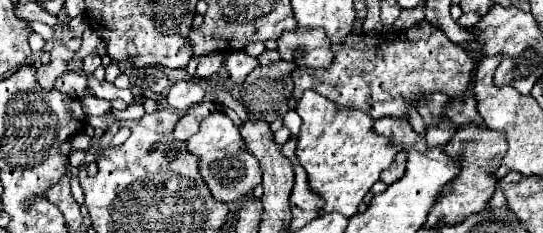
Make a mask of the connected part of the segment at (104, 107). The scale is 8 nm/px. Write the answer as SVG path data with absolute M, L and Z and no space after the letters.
M88 96L88 98L82 98L82 108L88 116L106 116L112 106L108 100L100 100L100 98L94 98L94 96Z

